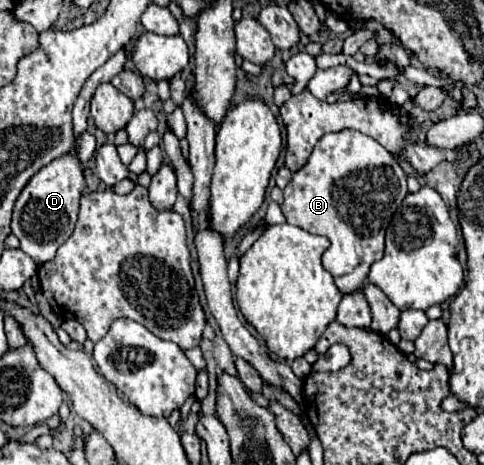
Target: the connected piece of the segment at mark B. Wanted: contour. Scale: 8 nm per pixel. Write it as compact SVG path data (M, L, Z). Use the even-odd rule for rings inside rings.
M341 130L325 134L317 142L309 162L293 174L283 194L285 202L281 210L289 224L295 224L311 234L323 234L331 240L329 250L325 250L323 254L323 268L335 278L337 288L343 294L349 294L363 286L363 280L367 278L371 264L383 258L385 230L391 222L393 212L407 196L407 178L399 162L377 140L355 130Z

